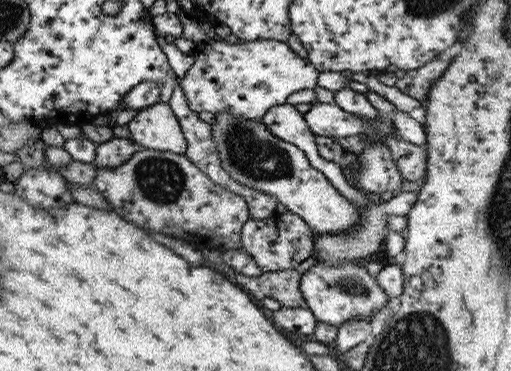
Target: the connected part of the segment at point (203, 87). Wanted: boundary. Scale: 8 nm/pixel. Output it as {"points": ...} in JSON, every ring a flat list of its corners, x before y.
{"points":[[218,38,214,41,214,44,202,43,196,46,192,55,196,58,196,62,180,80,180,86,184,90,192,111,212,112,212,114,228,112,234,118,248,118,252,122,261,122,267,110,287,103,290,94,300,90,314,89,317,86,318,70,307,59,300,58,287,43,275,39,240,41,238,44,229,44]]}

